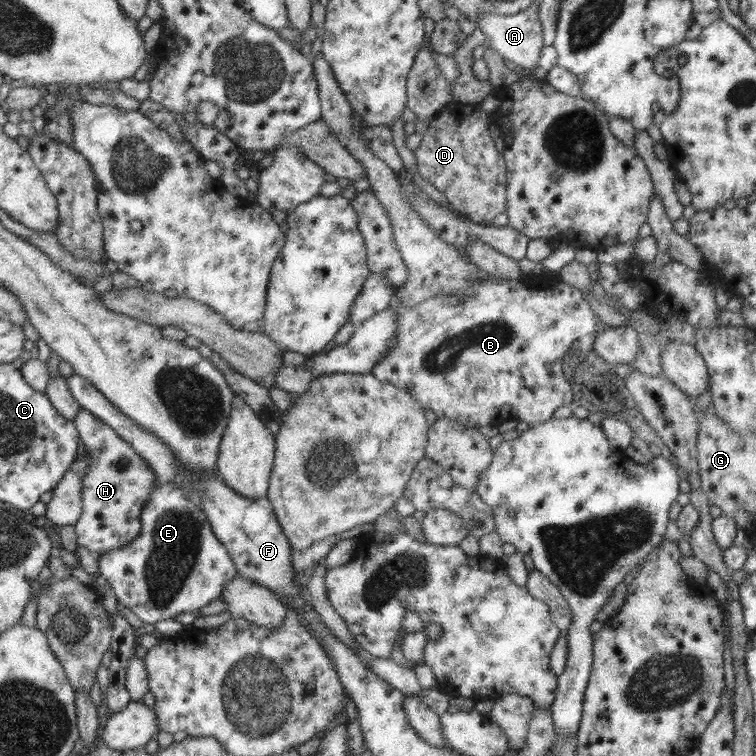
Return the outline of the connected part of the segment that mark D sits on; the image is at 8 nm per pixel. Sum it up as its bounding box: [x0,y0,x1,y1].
[414,102,507,224]

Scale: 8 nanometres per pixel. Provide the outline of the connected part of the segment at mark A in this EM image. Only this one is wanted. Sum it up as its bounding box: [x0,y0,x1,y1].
[474,1,544,70]

